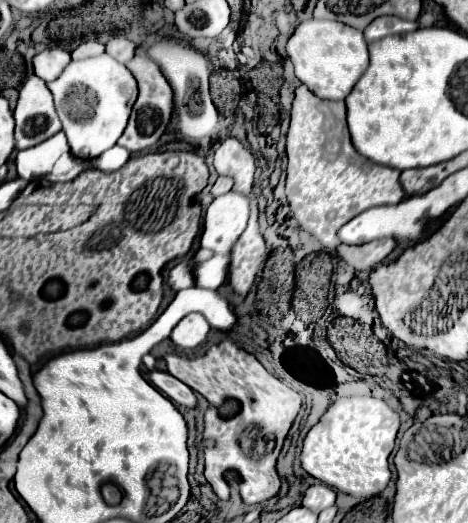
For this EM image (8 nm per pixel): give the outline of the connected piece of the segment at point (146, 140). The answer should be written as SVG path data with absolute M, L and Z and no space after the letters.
M135 55L127 63L127 67L139 83L139 97L137 97L137 103L129 117L129 125L117 143L131 153L139 153L139 151L153 147L161 139L161 135L167 131L175 105L173 105L173 91L171 91L167 79L163 77L163 73L159 71L159 65L153 59L149 59L145 55Z

